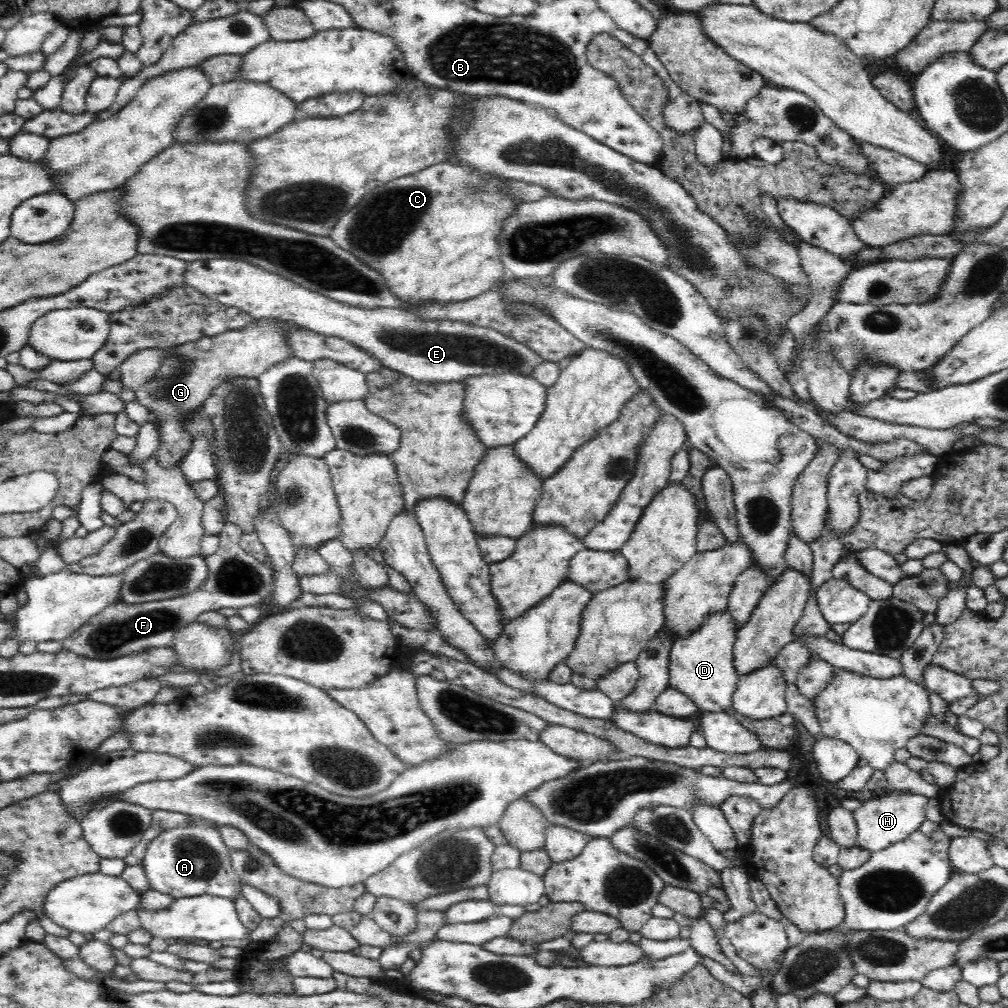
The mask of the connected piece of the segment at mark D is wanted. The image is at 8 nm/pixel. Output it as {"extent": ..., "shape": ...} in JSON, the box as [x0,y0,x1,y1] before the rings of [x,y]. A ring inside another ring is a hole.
{"extent":[669,609,739,711],"shape":[[[726,609],[714,612],[697,629],[678,637],[670,652],[669,685],[696,703],[697,710],[725,711],[733,703],[739,678],[734,668],[734,642],[738,627]]]}

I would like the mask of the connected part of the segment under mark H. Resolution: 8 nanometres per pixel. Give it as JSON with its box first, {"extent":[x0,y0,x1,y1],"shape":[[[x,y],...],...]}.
{"extent":[853,792,929,853],"shape":[[[878,792],[862,800],[862,807],[853,812],[858,826],[857,845],[876,853],[902,840],[906,840],[924,822],[926,822],[926,803],[929,798],[921,794],[908,794],[907,792]]]}

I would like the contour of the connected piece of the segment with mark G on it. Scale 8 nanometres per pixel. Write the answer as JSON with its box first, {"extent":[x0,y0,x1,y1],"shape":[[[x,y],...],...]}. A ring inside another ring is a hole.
{"extent":[135,318,300,468],"shape":[[[274,318],[254,319],[242,330],[228,330],[224,334],[176,346],[155,378],[142,384],[135,392],[138,407],[157,414],[156,423],[162,444],[154,457],[161,466],[174,468],[181,464],[194,442],[185,429],[185,420],[190,413],[196,412],[196,408],[206,407],[216,386],[232,378],[258,379],[272,366],[294,357],[287,338],[287,332],[292,329],[298,331],[300,327],[296,323],[290,324]]]}

